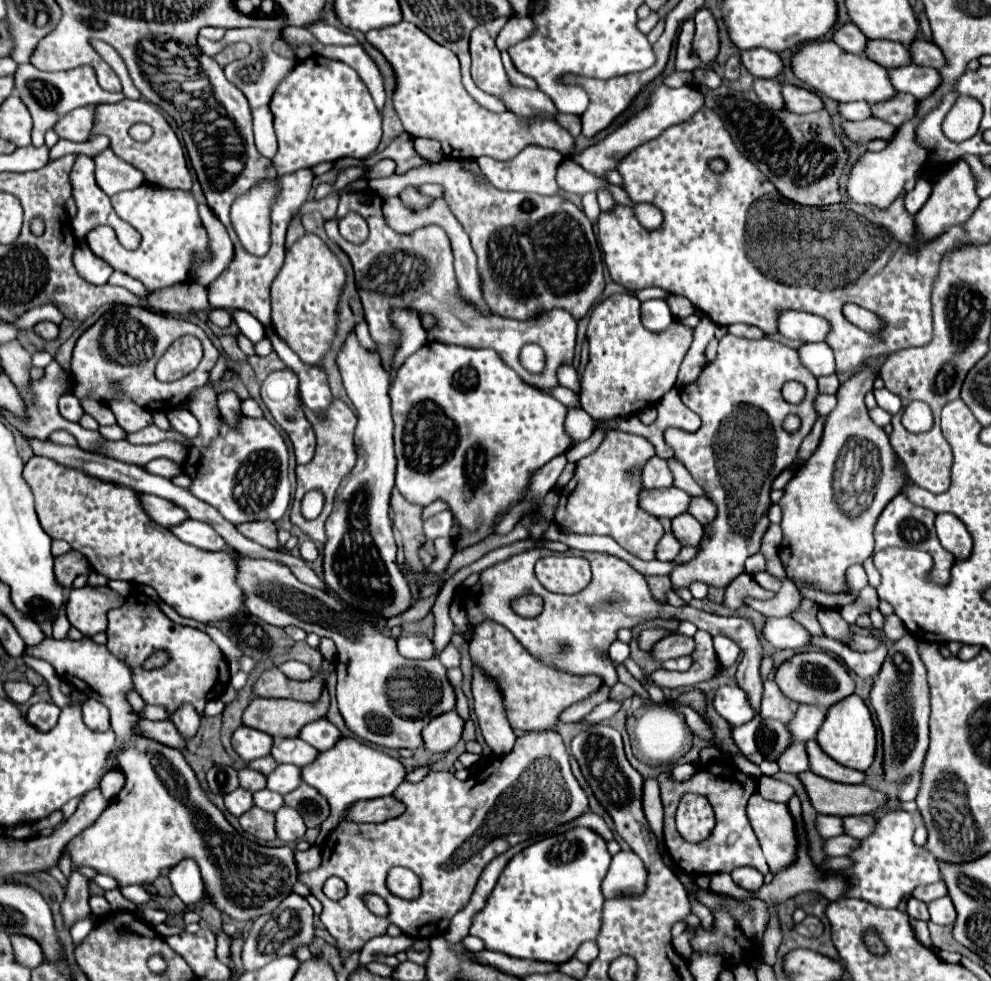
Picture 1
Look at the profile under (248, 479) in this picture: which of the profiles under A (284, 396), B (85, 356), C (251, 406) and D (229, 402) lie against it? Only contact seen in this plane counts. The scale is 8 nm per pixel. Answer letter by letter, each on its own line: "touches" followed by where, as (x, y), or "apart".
A: touches (279, 428)
B: touches (196, 388)
C: touches (251, 416)
D: touches (223, 416)

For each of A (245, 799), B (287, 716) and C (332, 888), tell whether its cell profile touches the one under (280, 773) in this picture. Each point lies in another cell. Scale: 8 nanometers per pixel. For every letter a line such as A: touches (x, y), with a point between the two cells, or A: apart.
A: apart
B: apart
C: apart

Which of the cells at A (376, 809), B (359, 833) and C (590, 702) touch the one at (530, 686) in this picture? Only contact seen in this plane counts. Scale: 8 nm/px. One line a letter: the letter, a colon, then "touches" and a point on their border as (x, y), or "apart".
A: apart
B: touches (540, 730)
C: touches (578, 701)

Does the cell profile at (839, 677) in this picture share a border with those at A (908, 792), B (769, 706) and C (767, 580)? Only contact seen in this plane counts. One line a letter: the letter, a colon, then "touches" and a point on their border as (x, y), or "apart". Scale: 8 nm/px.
A: apart
B: touches (783, 693)
C: apart

